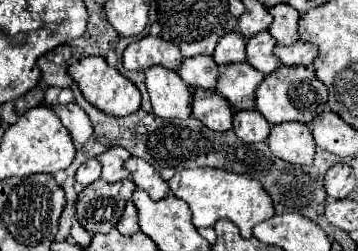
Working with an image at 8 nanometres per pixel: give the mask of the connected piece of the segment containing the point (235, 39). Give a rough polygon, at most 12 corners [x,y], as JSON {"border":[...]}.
{"border":[[230,32],[218,40],[214,60],[232,64],[246,60],[246,38]]}

